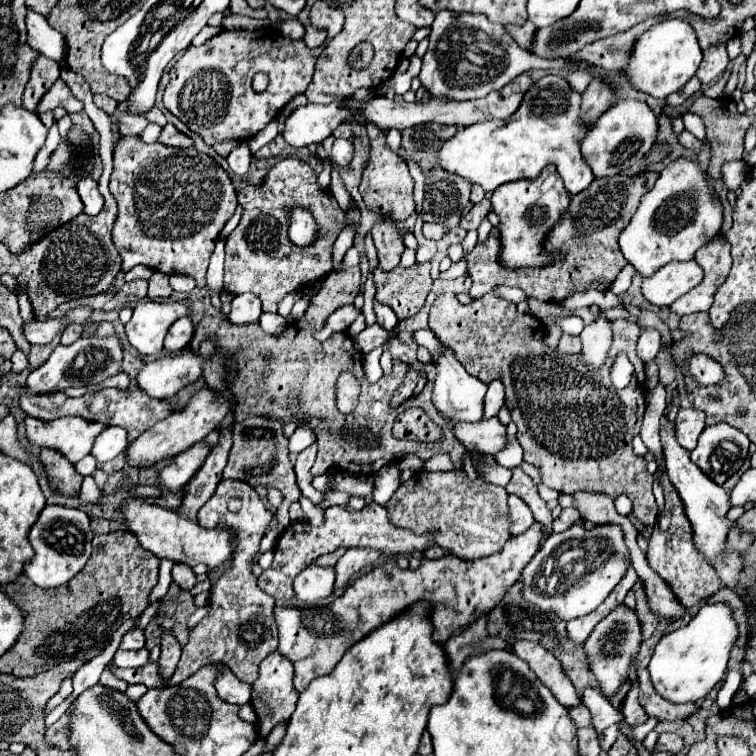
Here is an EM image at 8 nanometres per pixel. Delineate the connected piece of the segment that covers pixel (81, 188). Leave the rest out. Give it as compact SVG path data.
M89 176L89 178L81 178L77 182L77 192L85 204L85 214L89 216L95 216L99 214L99 210L103 208L103 196L99 194L99 188L97 188L97 182Z

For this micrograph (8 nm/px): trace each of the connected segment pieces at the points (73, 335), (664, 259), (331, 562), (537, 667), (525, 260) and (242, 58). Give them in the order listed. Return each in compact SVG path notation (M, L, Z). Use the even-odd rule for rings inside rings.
M71 324L69 328L65 328L61 332L61 344L71 344L73 340L81 338L81 334L83 334L83 326L81 324Z
M681 156L659 174L653 190L649 190L641 198L641 204L639 204L635 216L631 218L629 226L619 236L619 246L621 246L621 252L627 258L627 262L631 262L641 276L651 276L661 266L665 266L673 260L691 260L701 246L711 242L711 238L715 238L721 232L721 224L723 224L723 206L719 202L719 196L711 190L707 172L701 170L697 160Z
M339 548L339 550L331 552L331 554L325 554L325 556L321 556L321 558L315 558L313 564L315 564L315 566L329 566L329 568L333 568L343 554L345 554L345 548Z
M521 640L513 646L515 654L519 658L523 658L531 670L537 674L537 678L551 688L551 692L555 694L555 698L571 708L571 706L579 706L581 704L581 696L577 694L577 688L569 682L569 676L565 674L565 670L561 670L561 662L557 662L557 658L547 652L543 646L535 644L535 642L527 642Z
M547 166L545 172L535 180L521 180L521 182L509 182L505 186L499 186L493 192L493 212L499 216L499 262L507 270L517 268L541 268L545 264L553 264L555 260L561 260L563 254L559 250L547 252L545 240L547 234L553 230L553 226L561 220L561 214L569 208L571 194L565 190L561 176L555 172L553 166Z
M271 26L259 30L223 30L201 46L189 46L173 64L163 104L193 132L199 132L209 146L249 140L263 130L289 100L307 90L315 60L321 52L323 46L311 50L303 40L289 40ZM257 72L269 76L269 86L263 92L255 92L251 86Z

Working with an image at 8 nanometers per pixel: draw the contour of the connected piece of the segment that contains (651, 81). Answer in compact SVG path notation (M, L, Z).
M673 18L655 24L635 42L625 74L637 90L643 90L655 98L667 98L669 94L681 90L695 76L701 60L703 50L699 46L693 26L689 22Z

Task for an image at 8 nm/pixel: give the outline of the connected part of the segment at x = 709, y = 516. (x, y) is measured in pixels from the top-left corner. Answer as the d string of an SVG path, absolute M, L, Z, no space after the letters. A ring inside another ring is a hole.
M661 416L661 444L665 450L665 462L667 462L667 474L671 484L677 488L683 504L685 504L685 514L693 526L693 538L695 544L701 548L701 554L709 560L709 564L717 570L721 582L725 582L729 588L735 586L737 582L737 572L741 568L741 560L739 554L733 552L729 554L725 560L719 560L719 554L725 550L725 540L729 534L729 520L727 520L727 510L731 508L729 504L729 492L715 484L707 474L701 474L701 470L697 470L697 464L691 462L689 452L677 442L675 436L675 422L669 420L667 416Z

